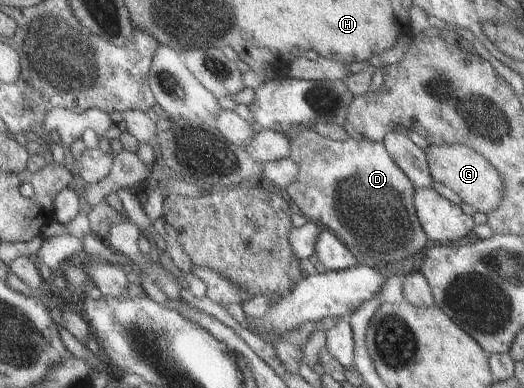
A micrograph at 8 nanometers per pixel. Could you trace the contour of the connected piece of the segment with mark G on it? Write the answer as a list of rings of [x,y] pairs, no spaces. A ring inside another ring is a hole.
[[[430,144],[422,152],[431,180],[454,192],[461,202],[484,215],[498,206],[504,190],[502,180],[480,154],[460,144]]]

